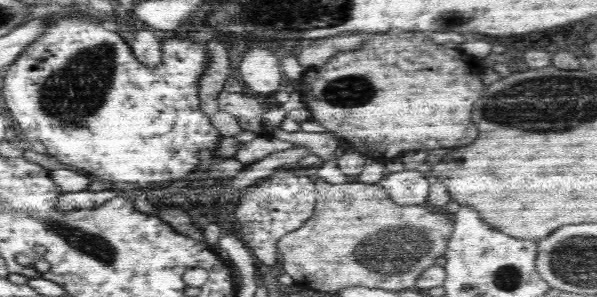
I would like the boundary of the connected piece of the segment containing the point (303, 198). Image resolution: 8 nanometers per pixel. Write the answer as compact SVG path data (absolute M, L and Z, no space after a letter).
M278 169L267 177L257 178L257 181L260 179L261 181L257 185L252 183L250 186L242 189L239 205L234 212L229 215L231 226L229 234L238 234L238 236L242 238L242 243L250 247L252 255L256 256L262 264L268 267L273 267L277 264L278 256L280 256L277 243L285 235L300 228L300 226L312 216L317 201L317 190L315 182L312 182L310 177L297 176L294 175L292 171L284 171L284 169Z

